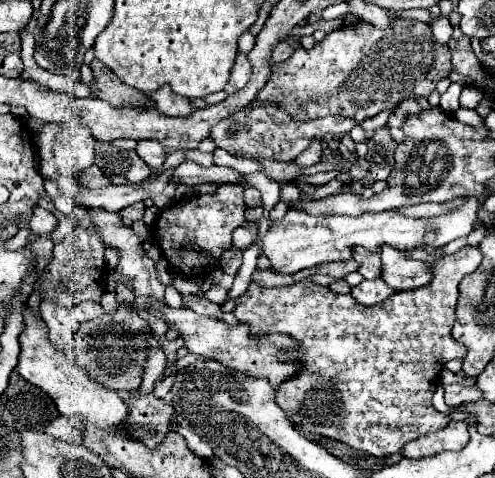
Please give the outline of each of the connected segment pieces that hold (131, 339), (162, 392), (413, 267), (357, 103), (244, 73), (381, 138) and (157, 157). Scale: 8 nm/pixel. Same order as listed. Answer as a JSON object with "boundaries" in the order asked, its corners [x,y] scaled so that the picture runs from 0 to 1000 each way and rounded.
{"boundaries":[[[[242,636],[230,657],[210,653],[206,661],[170,674],[154,699],[158,732],[149,745],[149,762],[174,774],[182,795],[194,795],[202,808],[218,816],[275,816],[287,799],[291,753],[299,749],[299,736],[291,736],[291,720],[283,720],[283,707],[275,703],[283,686],[303,686],[303,678],[291,665],[283,665],[259,636]]],[[[349,776],[337,791],[317,795],[309,816],[311,826],[321,833],[331,833],[349,808],[354,785],[356,778]]],[[[772,515],[772,586],[796,607],[832,607],[869,590],[865,548],[828,544],[816,536],[816,523],[800,523],[792,515]]],[[[804,38],[792,59],[780,63],[727,46],[723,59],[703,54],[659,71],[626,109],[602,100],[582,126],[554,134],[549,163],[505,226],[558,218],[606,255],[655,243],[695,243],[727,259],[776,230],[792,234],[816,205],[865,205],[881,188],[881,172],[905,159],[909,142],[905,96],[877,84],[861,46]]],[[[485,109],[485,113],[477,117],[477,134],[473,134],[473,142],[469,142],[465,167],[461,167],[461,176],[453,180],[453,188],[457,188],[461,197],[489,188],[493,176],[501,176],[505,155],[509,155],[509,134],[505,134],[505,126],[501,126],[501,113],[489,113],[489,109]]],[[[772,264],[756,276],[743,293],[743,322],[739,335],[747,339],[747,364],[756,377],[780,377],[792,347],[796,347],[796,314],[800,297],[788,285],[784,264]]],[[[283,293],[275,305],[275,322],[303,347],[303,351],[323,351],[335,322],[323,297],[315,293]]]]}

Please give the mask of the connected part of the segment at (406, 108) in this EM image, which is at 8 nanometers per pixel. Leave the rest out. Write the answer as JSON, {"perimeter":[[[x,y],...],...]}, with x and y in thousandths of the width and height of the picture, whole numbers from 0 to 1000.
{"perimeter":[[[816,209],[816,213],[788,238],[784,259],[788,259],[792,268],[812,268],[816,255],[820,255],[828,243],[844,243],[844,238],[853,238],[848,218],[844,218],[840,209]]]}

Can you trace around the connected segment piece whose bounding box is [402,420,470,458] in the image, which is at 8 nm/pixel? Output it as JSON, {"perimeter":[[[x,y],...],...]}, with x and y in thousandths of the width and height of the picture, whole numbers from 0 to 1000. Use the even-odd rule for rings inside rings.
{"perimeter":[[[909,883],[901,895],[848,912],[844,921],[832,921],[820,929],[812,950],[820,958],[857,958],[857,954],[881,954],[897,941],[925,941],[937,937],[945,925],[945,887],[941,883]]]}

